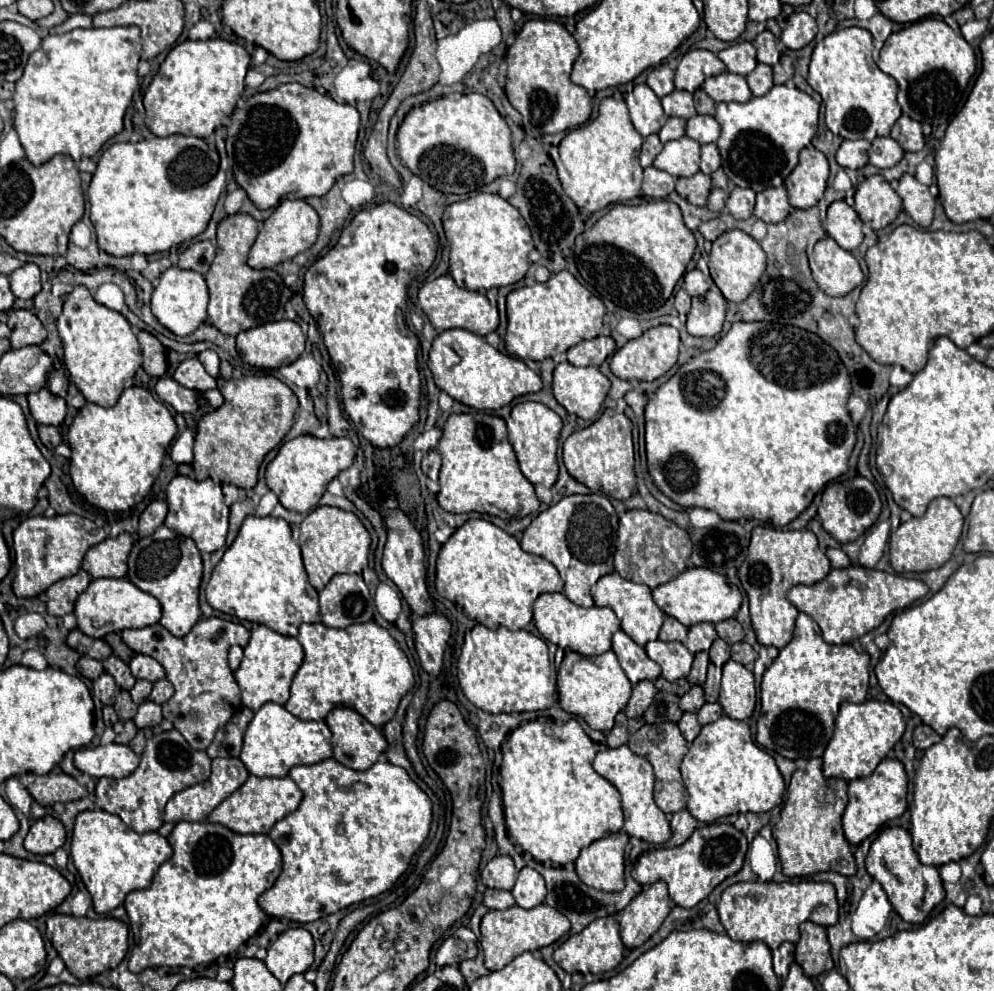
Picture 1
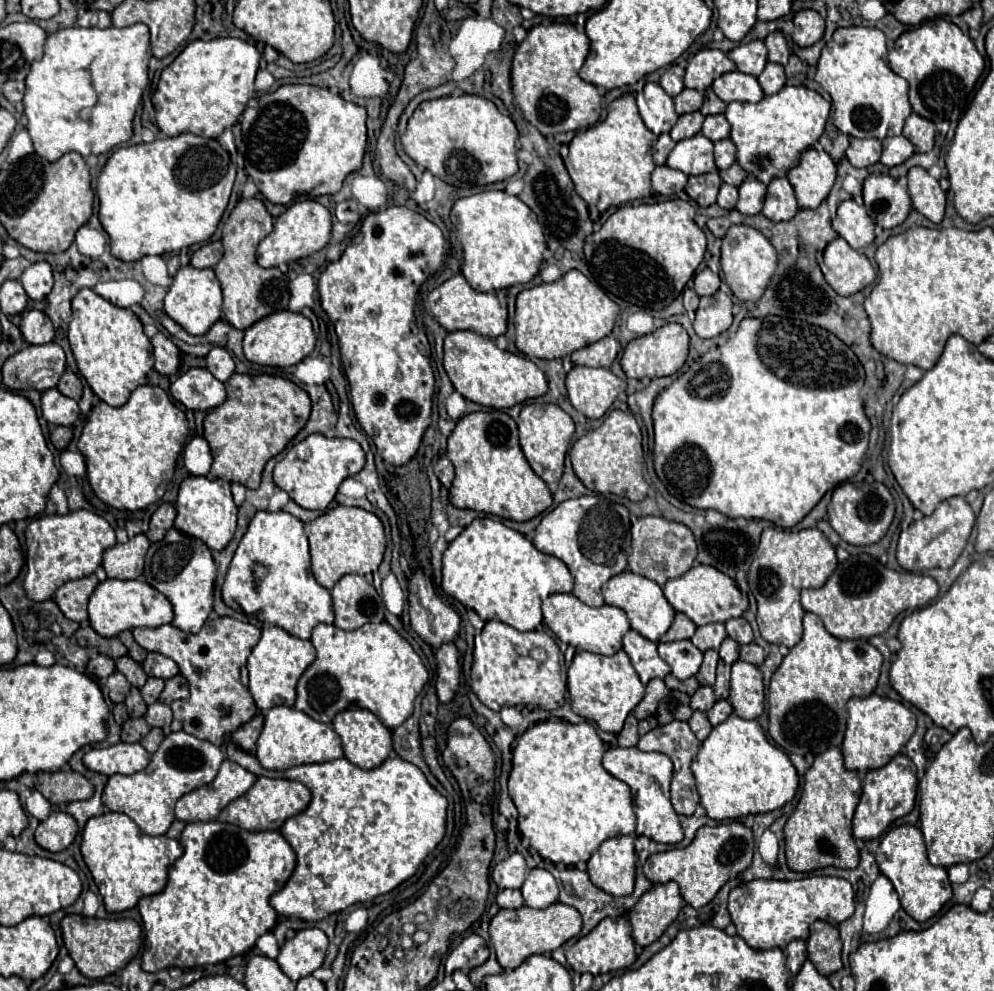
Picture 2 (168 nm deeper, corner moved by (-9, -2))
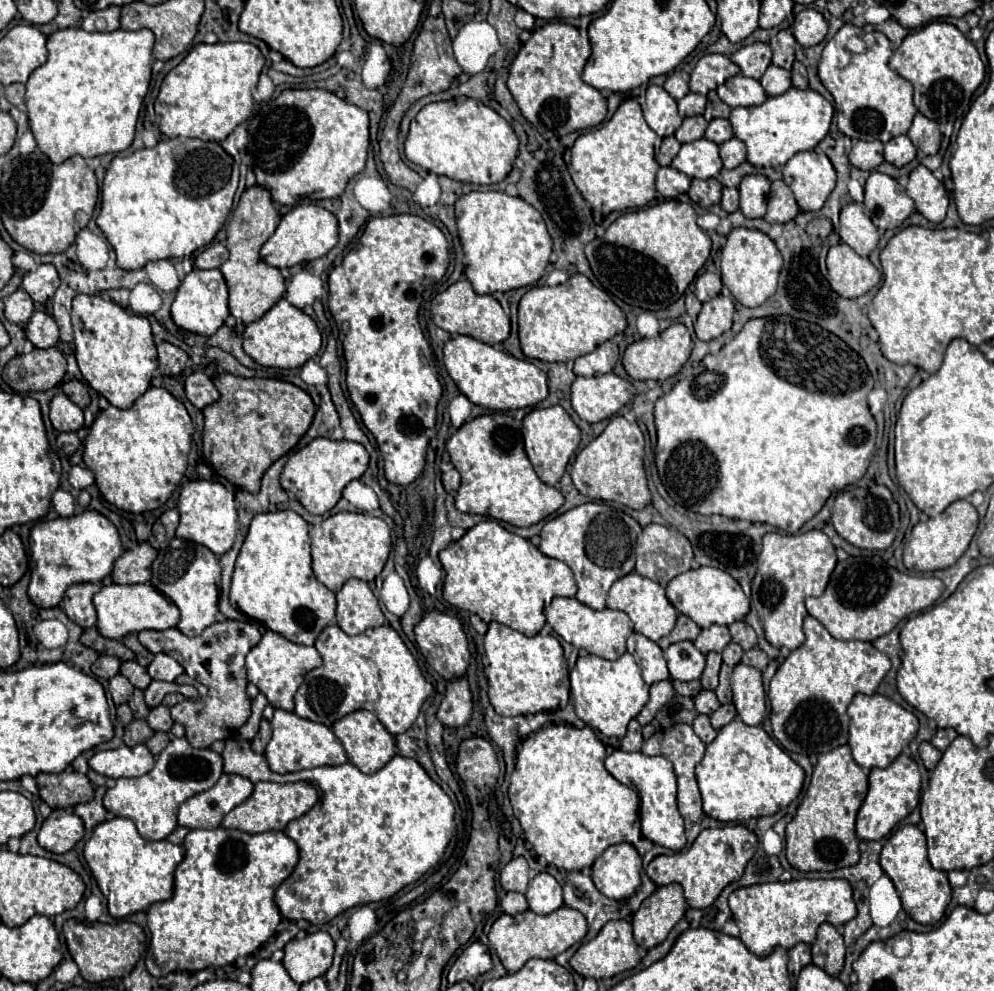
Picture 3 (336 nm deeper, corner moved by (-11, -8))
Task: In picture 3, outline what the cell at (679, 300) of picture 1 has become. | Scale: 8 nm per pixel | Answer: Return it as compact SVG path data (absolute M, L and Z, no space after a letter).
M686 292L686 312L690 314L692 320L696 320L700 308L702 308L702 302L700 302L692 292Z

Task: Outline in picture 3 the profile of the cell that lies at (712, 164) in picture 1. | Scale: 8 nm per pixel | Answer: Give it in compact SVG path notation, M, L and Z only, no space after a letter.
M730 138L724 144L720 144L720 158L724 162L724 168L732 170L740 166L746 160L746 144L738 138Z

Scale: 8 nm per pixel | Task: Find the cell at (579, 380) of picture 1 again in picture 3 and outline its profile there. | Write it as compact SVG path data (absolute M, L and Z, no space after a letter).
M614 372L592 378L580 376L572 384L572 408L586 422L600 422L612 418L634 394L636 388Z

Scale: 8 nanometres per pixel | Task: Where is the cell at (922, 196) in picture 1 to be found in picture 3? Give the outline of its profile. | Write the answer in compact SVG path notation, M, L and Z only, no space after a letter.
M918 166L910 172L910 180L906 184L906 194L914 200L916 210L924 214L930 222L938 224L946 216L948 194L940 180L926 166Z

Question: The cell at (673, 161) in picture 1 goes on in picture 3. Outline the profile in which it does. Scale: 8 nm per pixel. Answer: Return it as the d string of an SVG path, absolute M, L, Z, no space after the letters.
M706 138L688 142L680 148L672 160L672 168L688 174L690 178L708 180L722 170L722 160L718 156L718 146Z

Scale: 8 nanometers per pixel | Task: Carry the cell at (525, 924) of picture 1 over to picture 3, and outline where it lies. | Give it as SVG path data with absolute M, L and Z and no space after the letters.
M562 906L552 914L540 916L534 914L532 910L520 912L516 916L510 914L502 914L490 928L488 932L488 940L492 944L492 948L496 950L500 962L504 964L504 968L508 972L518 972L530 958L556 958L558 954L562 954L564 950L568 950L572 944L580 942L588 932L588 924L584 920L582 912L576 912L574 908Z

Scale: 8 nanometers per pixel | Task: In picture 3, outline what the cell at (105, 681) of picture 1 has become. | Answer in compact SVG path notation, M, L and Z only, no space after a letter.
M118 674L118 676L114 676L112 680L109 680L108 690L112 694L114 704L120 706L120 704L124 704L124 702L128 702L132 698L134 686L130 684L128 678L124 678L122 674Z

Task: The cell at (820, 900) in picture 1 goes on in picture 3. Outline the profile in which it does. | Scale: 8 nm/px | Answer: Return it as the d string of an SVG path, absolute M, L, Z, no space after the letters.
M804 878L804 880L790 880L790 882L766 882L766 884L738 888L732 892L728 900L730 900L732 916L740 928L740 940L756 956L768 956L776 946L782 946L788 950L798 942L812 944L816 940L816 928L822 922L828 922L832 926L842 926L856 916L856 902L852 898L852 886L848 880L808 880Z

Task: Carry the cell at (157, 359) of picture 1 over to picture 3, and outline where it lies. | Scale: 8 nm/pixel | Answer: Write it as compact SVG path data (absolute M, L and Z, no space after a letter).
M160 342L158 344L158 362L160 362L162 374L178 376L188 364L188 354L170 342Z

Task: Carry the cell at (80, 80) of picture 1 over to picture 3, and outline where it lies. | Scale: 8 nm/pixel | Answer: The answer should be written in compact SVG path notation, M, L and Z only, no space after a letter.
M76 26L48 36L48 60L40 68L36 68L26 82L26 108L38 148L54 164L60 164L74 154L92 158L108 152L122 152L132 144L138 112L150 86L154 43L153 32L146 28L136 32L86 32L84 28Z

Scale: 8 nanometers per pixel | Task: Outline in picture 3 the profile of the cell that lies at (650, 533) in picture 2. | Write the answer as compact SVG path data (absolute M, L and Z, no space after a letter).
M648 524L642 534L638 536L638 544L636 544L636 572L666 586L674 576L688 572L690 570L690 562L692 562L694 554L692 554L692 546L688 542L688 538L678 532L676 528L670 526L662 526L662 524Z

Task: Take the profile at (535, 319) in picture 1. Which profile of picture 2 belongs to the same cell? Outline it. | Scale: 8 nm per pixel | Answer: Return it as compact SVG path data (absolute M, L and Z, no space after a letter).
M570 270L552 284L538 284L518 294L514 316L516 348L528 358L564 358L606 338L616 324L618 312L618 304L612 302L600 286L592 284L582 272Z

